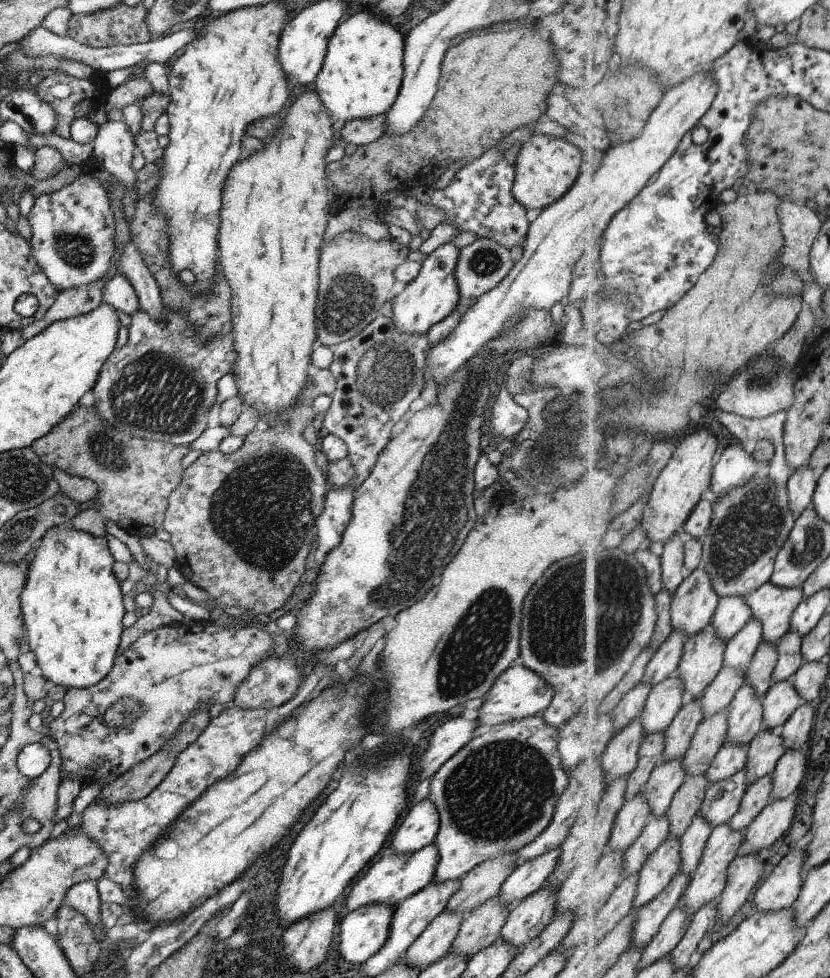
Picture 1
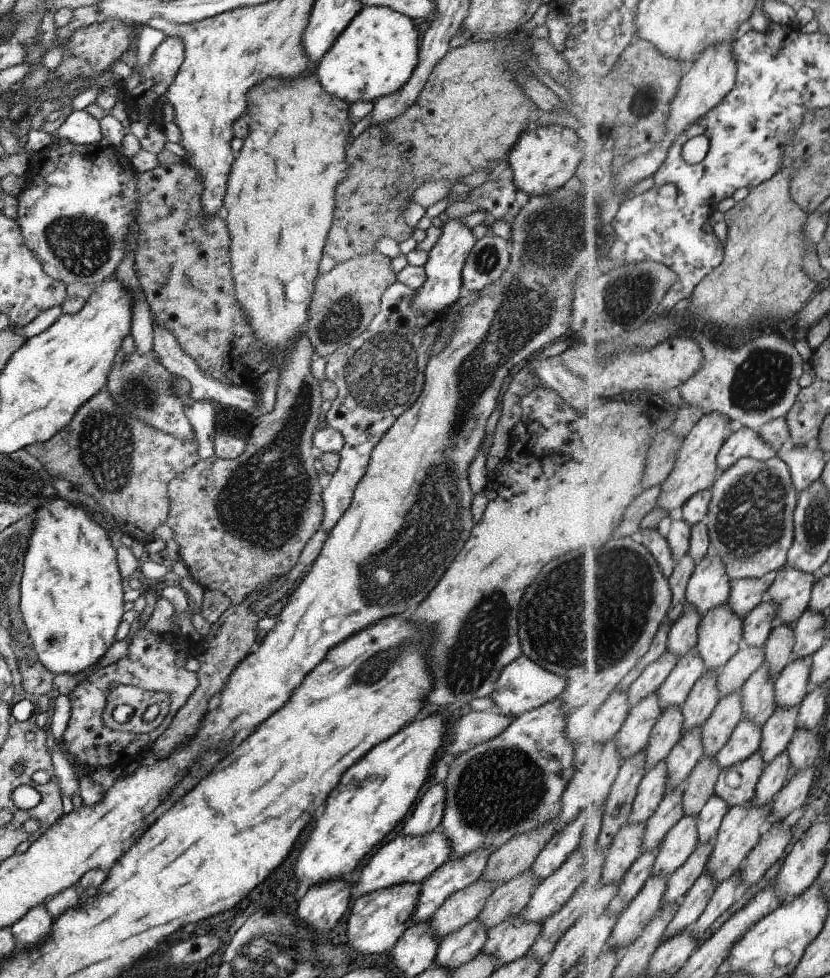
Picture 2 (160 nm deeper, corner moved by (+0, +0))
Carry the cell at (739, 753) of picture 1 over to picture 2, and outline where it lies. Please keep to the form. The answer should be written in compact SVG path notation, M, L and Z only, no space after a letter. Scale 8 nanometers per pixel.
M749 718L744 719L717 756L722 768L731 768L760 751L763 728Z

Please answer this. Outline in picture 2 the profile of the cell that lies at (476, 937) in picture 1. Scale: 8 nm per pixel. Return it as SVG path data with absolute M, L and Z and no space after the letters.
M529 869L500 884L489 894L483 904L483 909L476 917L479 924L483 924L489 930L493 926L501 924L505 918L517 916L539 884L540 882L533 878Z

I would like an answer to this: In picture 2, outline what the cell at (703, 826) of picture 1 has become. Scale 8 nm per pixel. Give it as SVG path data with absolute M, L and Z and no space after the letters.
M714 795L701 810L697 818L697 830L700 844L715 843L719 828L730 808L721 796Z

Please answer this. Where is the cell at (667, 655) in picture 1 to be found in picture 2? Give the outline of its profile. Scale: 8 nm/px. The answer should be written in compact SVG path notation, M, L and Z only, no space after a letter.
M687 607L684 614L673 623L669 632L667 652L673 652L677 658L683 658L692 649L696 649L699 641L699 624L701 614L693 607Z

